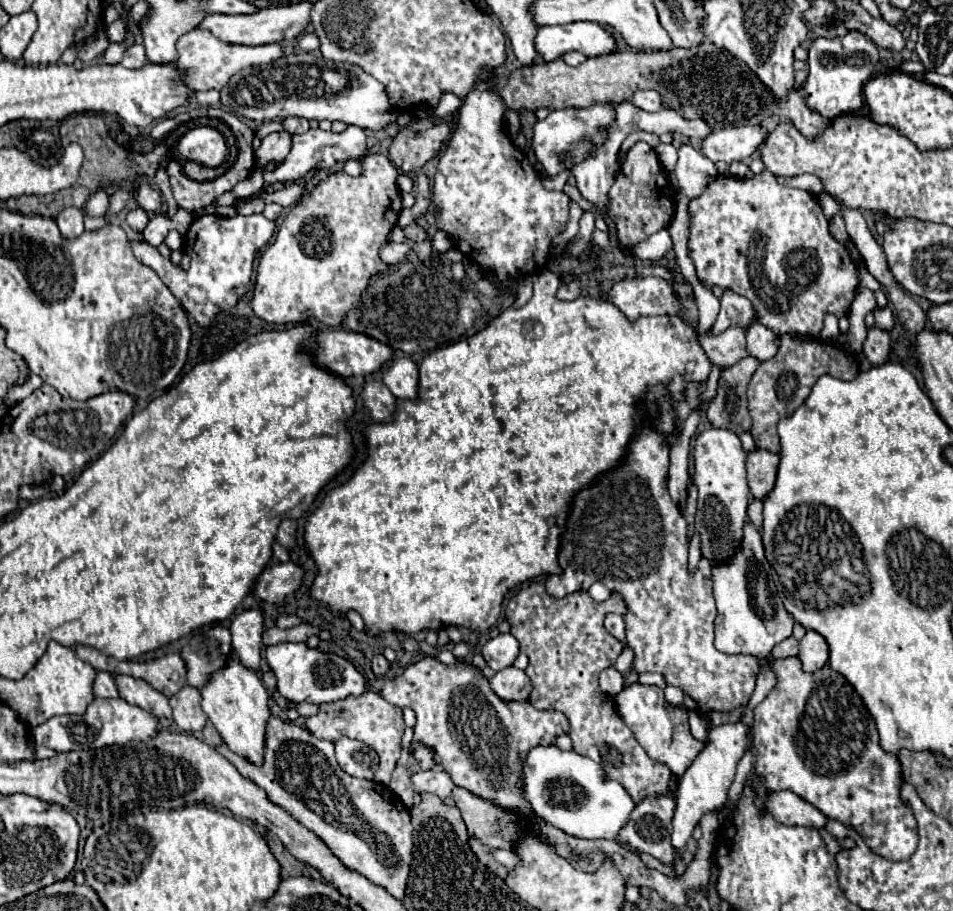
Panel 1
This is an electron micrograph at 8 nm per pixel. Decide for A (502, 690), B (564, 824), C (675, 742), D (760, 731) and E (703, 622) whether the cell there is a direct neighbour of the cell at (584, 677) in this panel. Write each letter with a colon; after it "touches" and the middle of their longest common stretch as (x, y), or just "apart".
A: touches (531, 683)
B: touches (606, 774)
C: touches (640, 743)
D: apart
E: touches (564, 595)

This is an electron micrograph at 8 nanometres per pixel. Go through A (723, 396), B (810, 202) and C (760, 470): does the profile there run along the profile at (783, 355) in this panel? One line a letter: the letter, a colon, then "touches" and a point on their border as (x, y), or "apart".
A: touches (747, 398)
B: touches (790, 334)
C: touches (767, 450)

